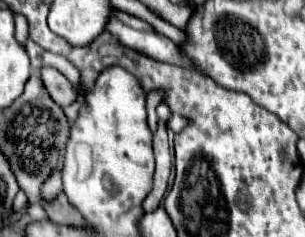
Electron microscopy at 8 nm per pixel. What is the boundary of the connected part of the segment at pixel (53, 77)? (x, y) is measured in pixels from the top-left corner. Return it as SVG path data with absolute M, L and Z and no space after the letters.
M42 68L40 70L44 88L48 90L50 98L58 104L58 106L70 106L76 98L76 92L72 88L72 84L66 80L64 74L60 74L56 68Z

